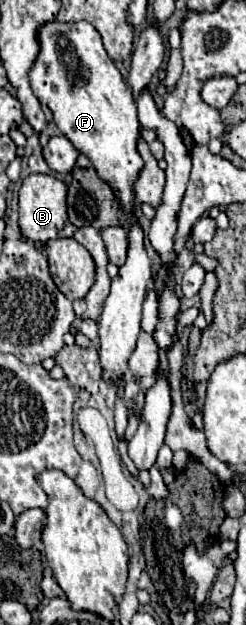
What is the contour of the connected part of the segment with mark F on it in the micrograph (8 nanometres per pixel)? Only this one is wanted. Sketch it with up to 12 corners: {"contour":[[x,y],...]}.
{"contour":[[47,22],[31,88],[133,212],[137,104],[89,22]]}

